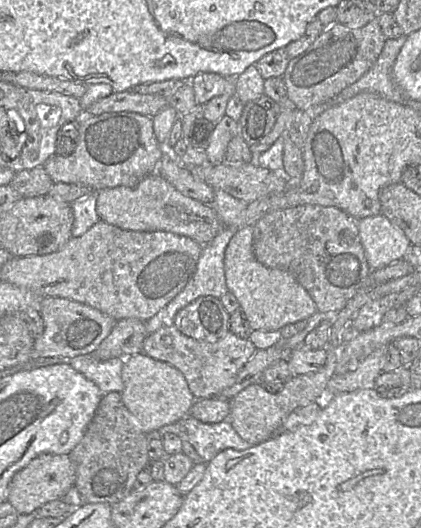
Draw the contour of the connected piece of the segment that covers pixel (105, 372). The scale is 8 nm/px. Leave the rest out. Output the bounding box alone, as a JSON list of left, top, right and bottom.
[68,354,125,395]

